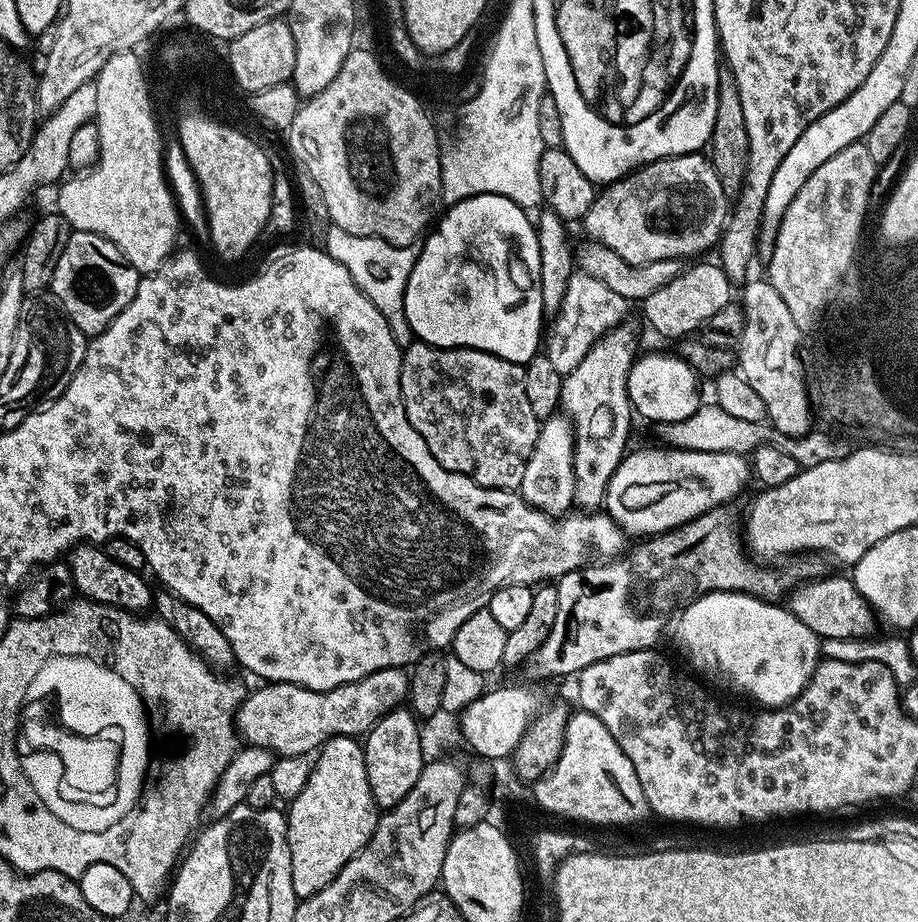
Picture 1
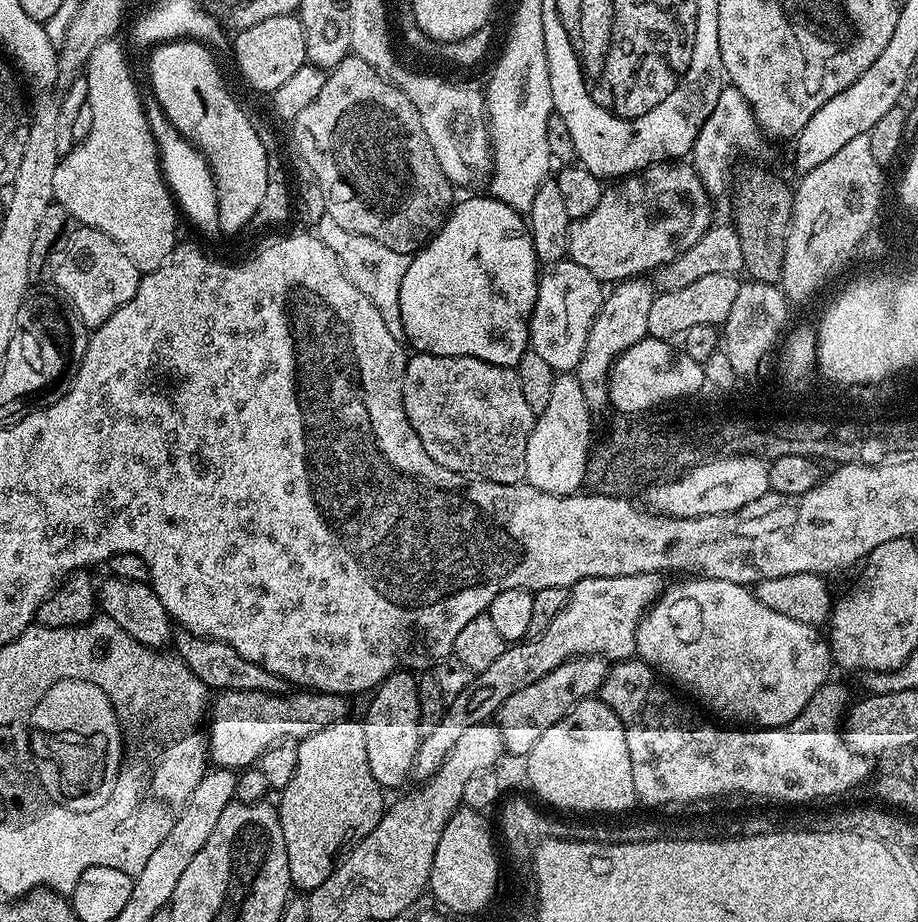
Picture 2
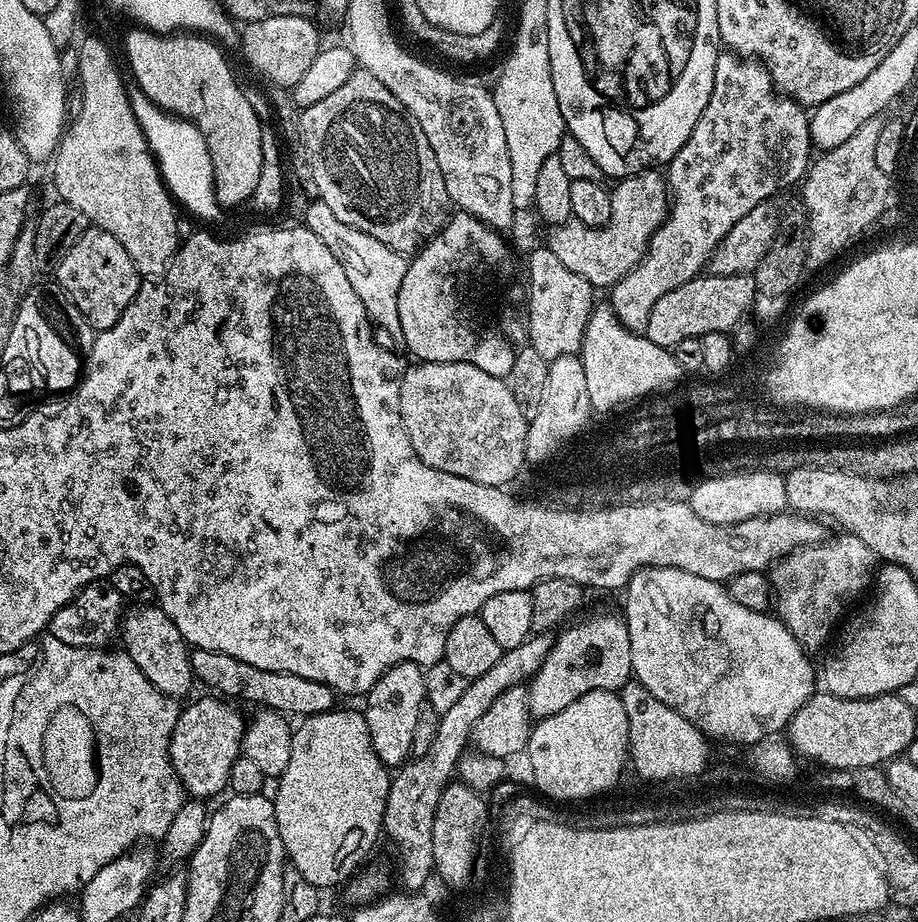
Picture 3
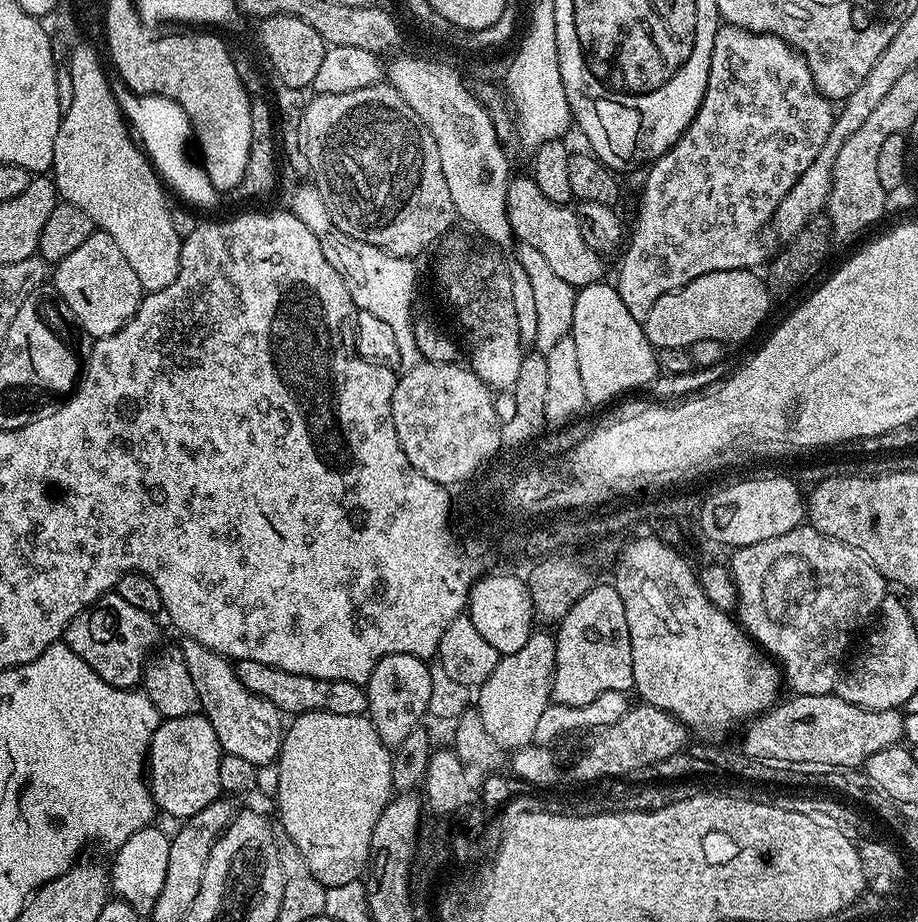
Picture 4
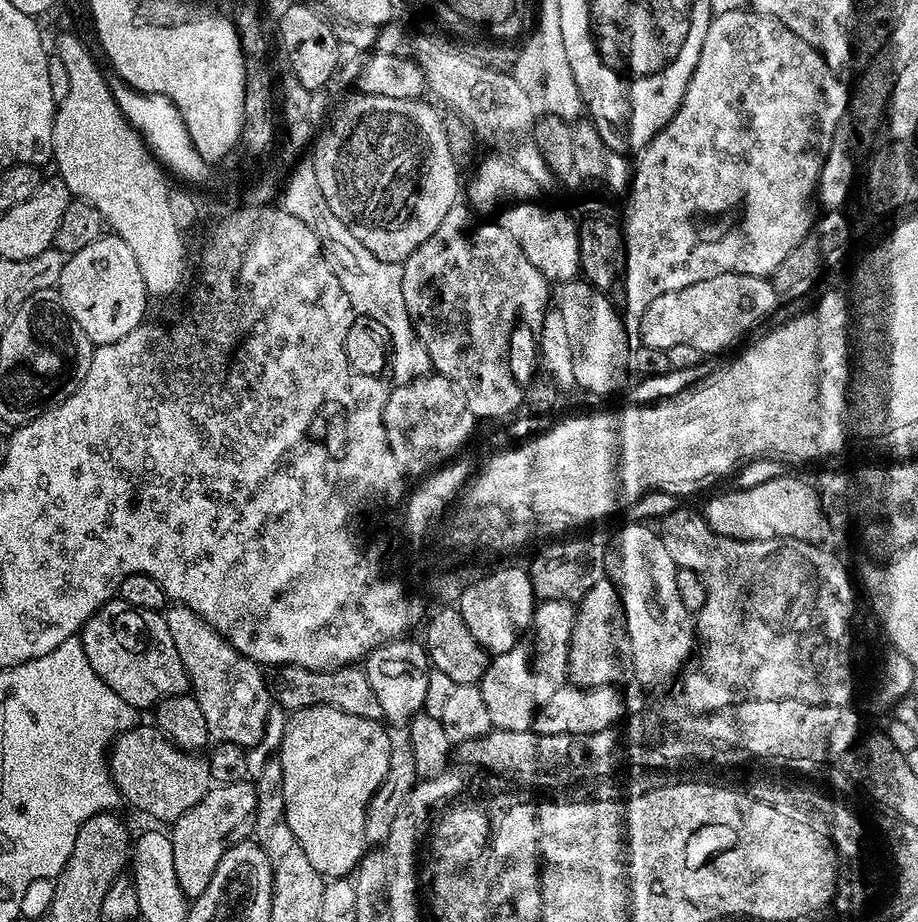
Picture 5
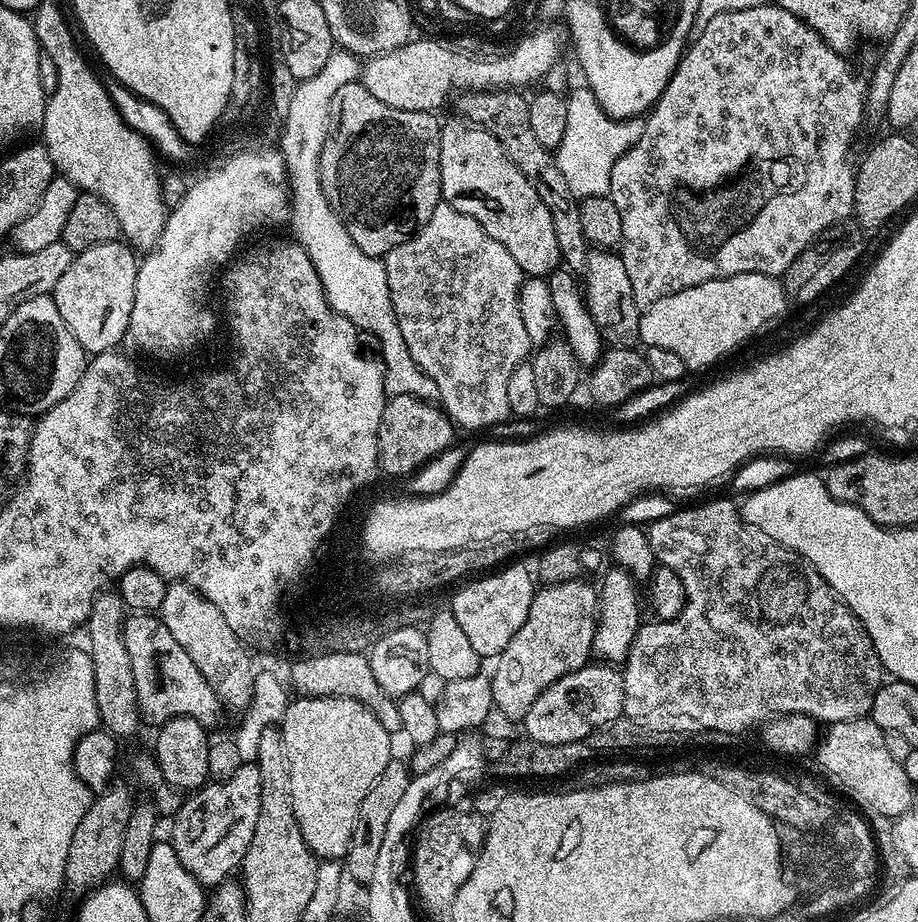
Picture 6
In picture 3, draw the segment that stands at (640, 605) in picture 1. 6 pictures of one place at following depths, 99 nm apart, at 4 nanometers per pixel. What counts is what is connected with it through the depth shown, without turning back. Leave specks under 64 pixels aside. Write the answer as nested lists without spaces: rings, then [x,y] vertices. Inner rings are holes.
[[[533,634],[522,646],[501,651],[498,662],[478,678],[468,681],[462,698],[458,699],[450,710],[440,713],[438,734],[434,734],[434,742],[430,742],[430,750],[426,754],[409,759],[392,776],[392,785],[386,798],[384,811],[385,837],[392,836],[392,844],[396,847],[396,860],[400,863],[400,880],[408,890],[417,890],[434,871],[432,863],[432,831],[434,830],[434,810],[438,810],[438,798],[442,798],[442,790],[453,783],[456,767],[469,747],[474,726],[478,726],[478,718],[494,706],[494,700],[507,688],[523,685],[531,681],[542,666],[546,654],[554,643],[548,634]]]

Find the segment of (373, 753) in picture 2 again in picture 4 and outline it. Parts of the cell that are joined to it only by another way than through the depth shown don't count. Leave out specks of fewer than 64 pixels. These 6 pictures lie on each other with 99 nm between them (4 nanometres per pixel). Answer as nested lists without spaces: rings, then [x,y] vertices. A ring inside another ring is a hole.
[[[390,654],[374,666],[370,674],[366,691],[368,693],[368,711],[378,738],[389,750],[397,748],[408,735],[427,717],[430,702],[430,667],[418,656],[410,654]]]

